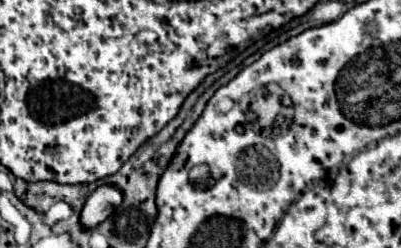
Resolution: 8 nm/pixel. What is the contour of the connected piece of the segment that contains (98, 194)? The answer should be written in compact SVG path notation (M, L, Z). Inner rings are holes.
M99 185L89 195L81 211L81 223L85 227L97 227L115 211L115 207L121 205L121 201L123 201L123 191L117 185Z

